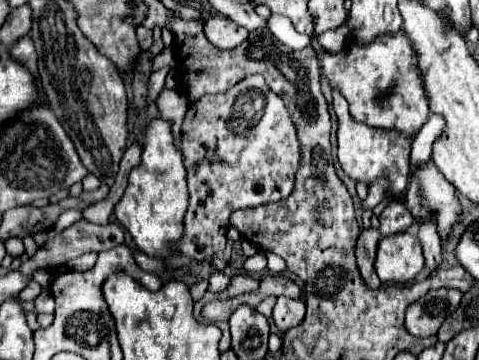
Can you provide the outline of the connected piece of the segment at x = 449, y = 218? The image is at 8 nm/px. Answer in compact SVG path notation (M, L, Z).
M432 160L416 166L416 168L410 168L410 176L408 176L408 190L406 190L406 196L404 196L404 206L412 212L412 216L416 218L416 222L422 222L422 220L428 220L428 218L436 218L438 222L438 234L442 238L442 244L448 242L452 230L454 230L454 224L458 222L458 216L462 214L462 208L460 208L460 200L456 196L456 188L440 174L440 170L434 166Z

